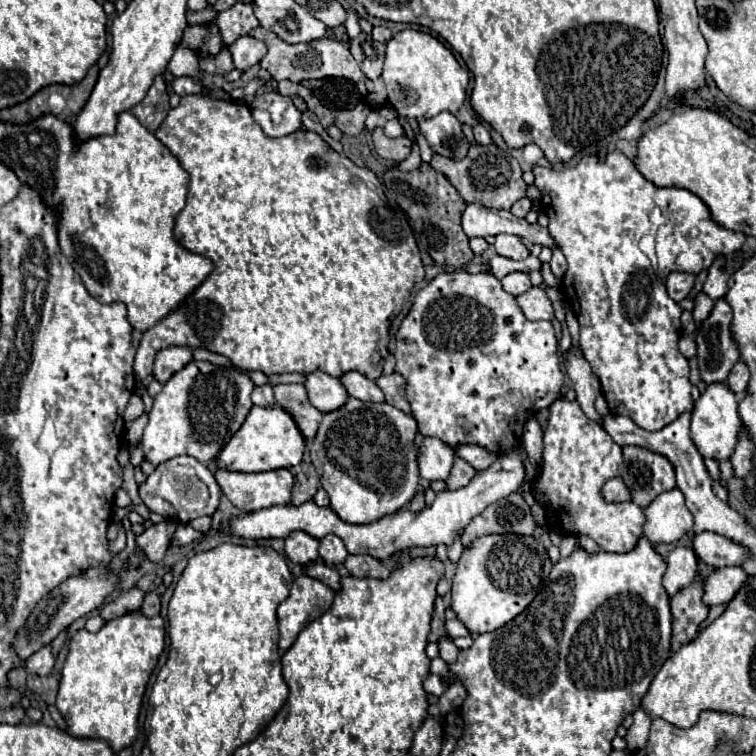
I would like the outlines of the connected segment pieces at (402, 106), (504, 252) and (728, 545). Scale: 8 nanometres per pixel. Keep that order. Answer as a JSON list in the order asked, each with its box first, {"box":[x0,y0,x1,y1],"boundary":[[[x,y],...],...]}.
[{"box":[382,29,470,121],"boundary":[[[414,29],[396,33],[388,41],[382,79],[388,89],[390,105],[400,115],[416,121],[426,121],[442,111],[458,113],[466,99],[466,89],[470,81],[468,71],[456,61],[456,57],[444,43],[424,31]]]},{"box":[494,233,530,261],"boundary":[[[506,233],[496,235],[494,247],[496,247],[498,255],[508,257],[508,259],[516,259],[516,261],[526,259],[530,255],[530,251],[526,249],[524,241],[520,237],[516,237],[516,235],[506,235]]]},{"box":[690,533,748,569],"boundary":[[[716,533],[694,535],[690,547],[702,563],[714,569],[726,565],[742,565],[748,559],[746,549],[742,549],[742,545],[734,545],[734,541]]]}]

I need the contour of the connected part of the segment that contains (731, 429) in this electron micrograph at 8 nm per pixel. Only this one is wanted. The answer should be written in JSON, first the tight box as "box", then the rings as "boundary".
{"box":[692,383,742,461],"boundary":[[[710,383],[706,391],[700,395],[700,399],[694,405],[692,411],[692,439],[698,447],[698,451],[704,457],[712,457],[716,461],[728,459],[734,453],[738,431],[742,427],[740,415],[738,415],[738,399],[734,391],[726,383]]]}

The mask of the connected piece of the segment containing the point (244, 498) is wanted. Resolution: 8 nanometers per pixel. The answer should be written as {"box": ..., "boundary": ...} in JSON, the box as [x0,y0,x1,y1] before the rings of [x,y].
{"box":[214,469,294,513],"boundary":[[[216,469],[214,475],[222,493],[244,513],[290,503],[294,477],[288,469],[266,473],[238,473]]]}

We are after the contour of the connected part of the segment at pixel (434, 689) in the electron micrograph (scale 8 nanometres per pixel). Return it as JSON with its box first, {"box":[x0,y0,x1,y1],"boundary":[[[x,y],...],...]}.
{"box":[424,675,448,697],"boundary":[[[430,675],[430,677],[426,677],[426,681],[424,681],[424,689],[426,689],[428,693],[440,697],[440,695],[448,689],[448,685],[446,685],[446,681],[444,681],[442,677],[438,677],[438,675]]]}

